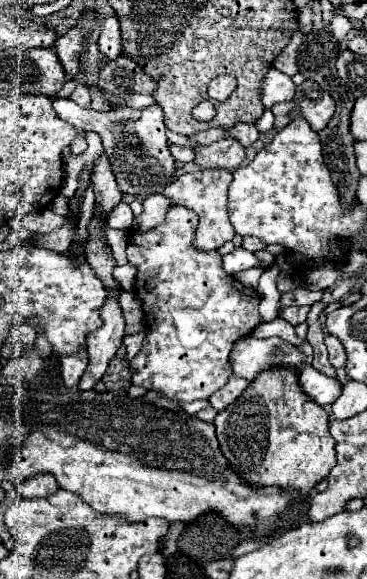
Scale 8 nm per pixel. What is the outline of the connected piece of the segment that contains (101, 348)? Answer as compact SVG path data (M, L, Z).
M107 296L107 304L103 304L103 328L91 332L87 336L87 354L89 354L89 368L79 382L79 390L93 390L95 384L103 378L109 360L121 346L125 334L125 320L121 308L117 304L119 296Z

